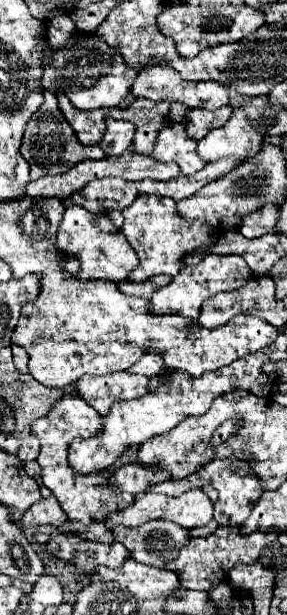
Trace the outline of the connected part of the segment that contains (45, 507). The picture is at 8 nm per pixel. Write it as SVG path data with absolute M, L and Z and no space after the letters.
M39 499L35 505L31 505L23 519L21 525L23 527L33 527L33 525L43 525L43 523L53 523L53 525L63 525L67 523L67 515L63 513L63 509L59 507L57 499Z

